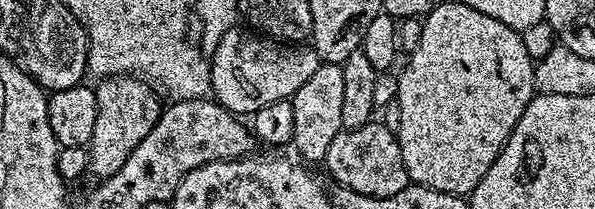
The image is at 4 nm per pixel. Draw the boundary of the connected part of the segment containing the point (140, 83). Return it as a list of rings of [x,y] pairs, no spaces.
[[[125,74],[99,79],[94,93],[96,94],[96,127],[92,129],[92,138],[88,145],[90,153],[88,168],[91,173],[95,172],[98,178],[105,178],[116,174],[116,170],[120,170],[120,166],[124,166],[128,154],[132,154],[132,150],[136,146],[140,146],[140,142],[144,142],[144,138],[148,138],[152,126],[156,126],[159,116],[162,115],[164,104],[159,93],[155,92],[147,81]]]

